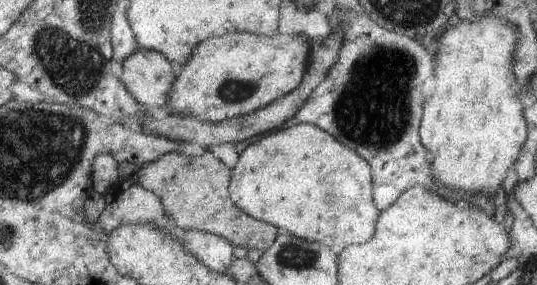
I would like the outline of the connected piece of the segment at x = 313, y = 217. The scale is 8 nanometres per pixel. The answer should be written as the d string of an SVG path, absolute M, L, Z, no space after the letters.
M300 123L265 136L245 148L238 157L237 168L232 172L232 200L236 202L237 209L243 210L256 220L275 225L280 231L286 231L301 239L327 246L337 254L351 244L364 244L373 238L379 210L372 198L370 165L317 126Z

